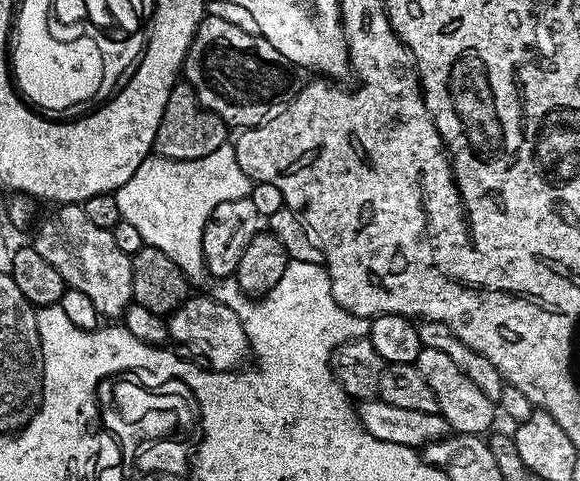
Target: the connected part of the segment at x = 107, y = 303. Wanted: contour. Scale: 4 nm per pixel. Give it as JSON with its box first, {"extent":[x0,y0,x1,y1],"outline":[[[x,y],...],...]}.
{"extent":[33,204,133,317],"outline":[[[65,204],[54,209],[52,216],[47,216],[43,220],[43,225],[35,232],[33,247],[49,266],[57,269],[57,274],[61,274],[64,285],[67,288],[76,288],[84,293],[93,302],[100,317],[115,316],[122,317],[132,304],[133,294],[133,270],[131,269],[131,257],[125,254],[125,250],[117,247],[117,242],[113,242],[111,229],[96,226],[93,221],[86,216],[82,204]]]}

